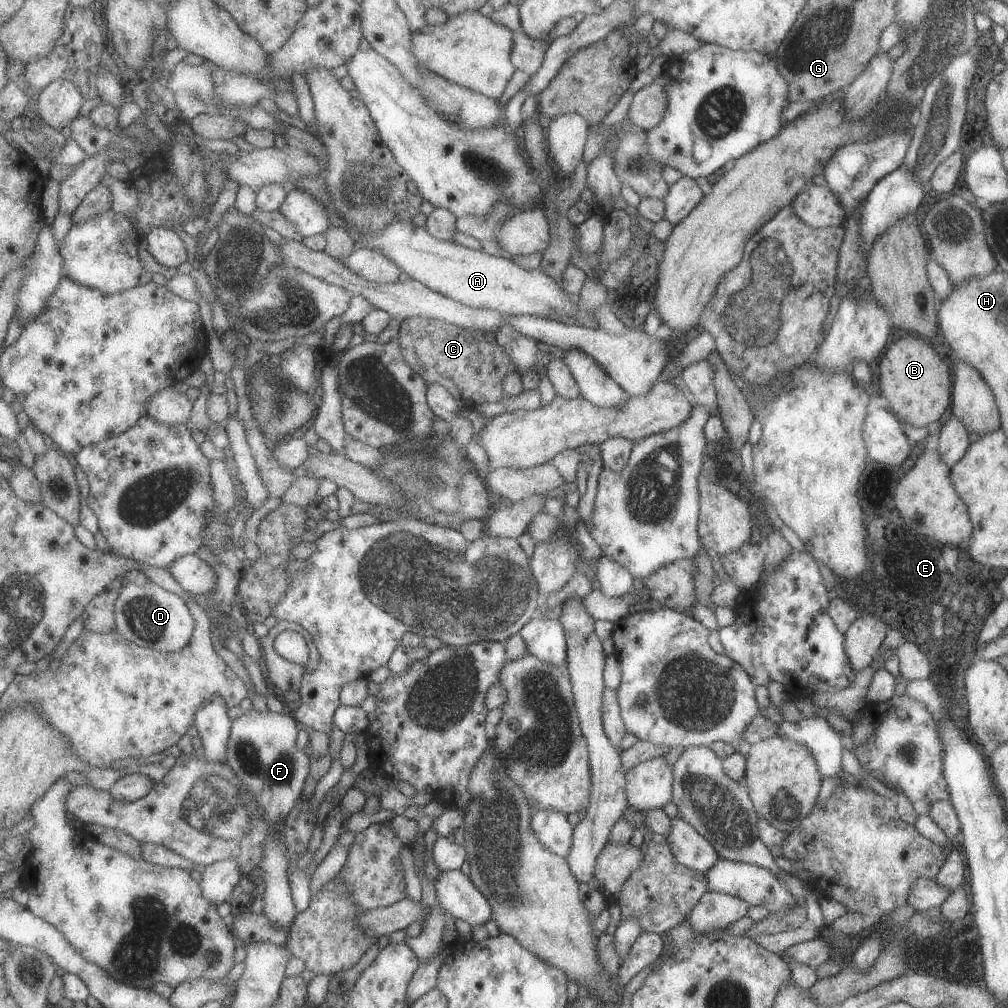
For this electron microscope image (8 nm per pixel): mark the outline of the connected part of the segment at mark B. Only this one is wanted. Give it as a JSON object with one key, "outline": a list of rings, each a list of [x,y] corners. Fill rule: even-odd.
{"outline":[[[899,334],[898,340],[889,344],[887,349],[883,350],[880,358],[877,360],[878,380],[874,386],[876,393],[882,394],[889,403],[889,408],[893,410],[894,415],[899,421],[909,424],[913,428],[921,426],[934,427],[943,412],[950,405],[951,374],[947,366],[939,359],[931,348],[927,340],[913,334]]]}

